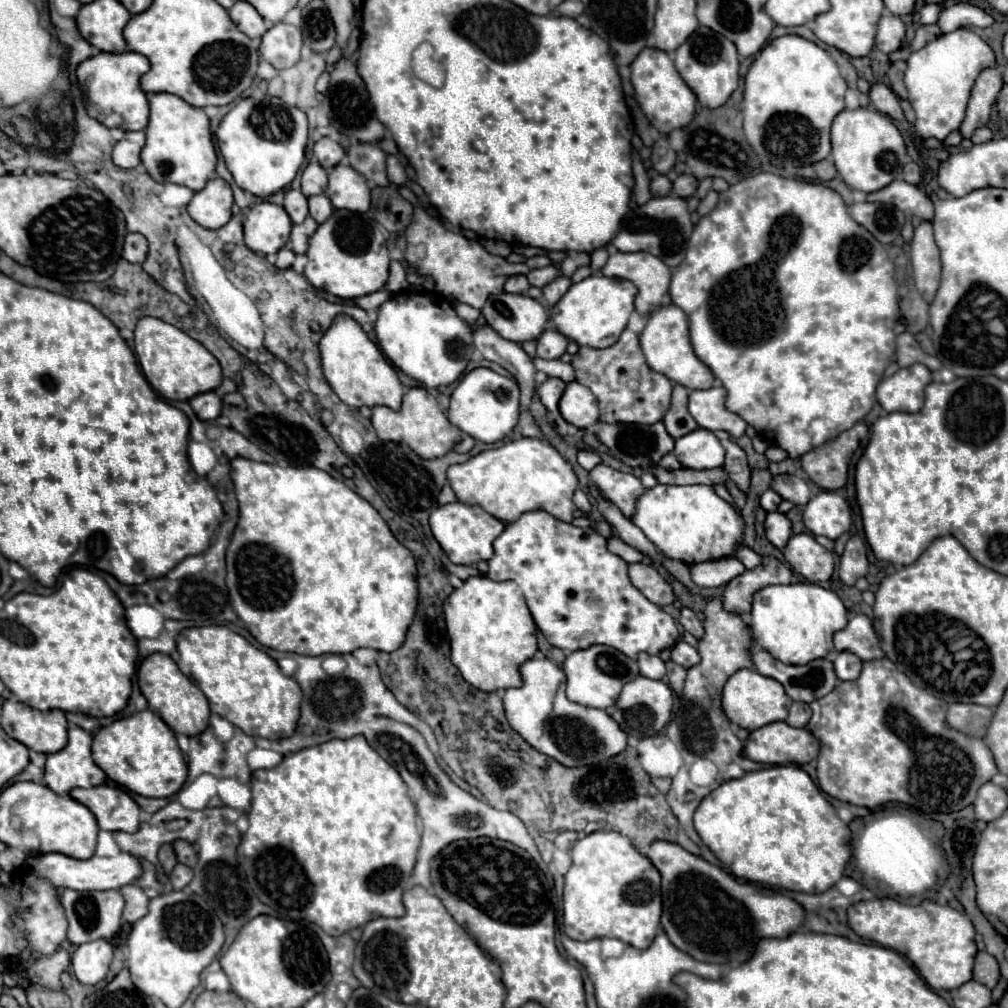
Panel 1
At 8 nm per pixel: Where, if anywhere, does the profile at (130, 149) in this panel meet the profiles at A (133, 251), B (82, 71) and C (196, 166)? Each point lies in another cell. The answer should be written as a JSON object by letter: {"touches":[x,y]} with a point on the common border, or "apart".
{"A":"apart","B":{"touches":[134,130]},"C":{"touches":[142,147]}}

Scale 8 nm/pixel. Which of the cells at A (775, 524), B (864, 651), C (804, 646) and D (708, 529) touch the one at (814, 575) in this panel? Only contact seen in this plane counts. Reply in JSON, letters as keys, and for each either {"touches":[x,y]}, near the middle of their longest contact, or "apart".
{"A":{"touches":[787,541]},"B":"apart","C":{"touches":[815,582]},"D":"apart"}

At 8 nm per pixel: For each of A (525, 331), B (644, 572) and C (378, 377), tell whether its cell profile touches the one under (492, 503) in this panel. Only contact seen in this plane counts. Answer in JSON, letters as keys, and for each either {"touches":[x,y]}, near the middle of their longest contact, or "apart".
{"A":"apart","B":"apart","C":"apart"}

